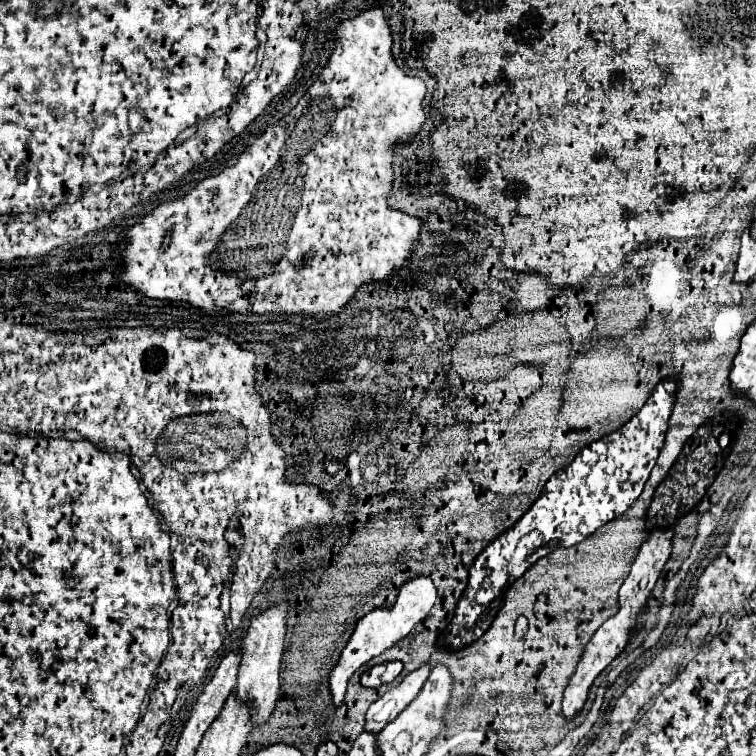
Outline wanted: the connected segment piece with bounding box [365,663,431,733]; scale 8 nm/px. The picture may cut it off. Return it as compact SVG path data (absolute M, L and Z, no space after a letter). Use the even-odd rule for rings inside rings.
M423 663L417 671L411 671L397 687L389 689L383 697L379 697L367 711L365 729L379 733L387 723L391 723L399 715L399 711L403 711L419 695L429 673L431 663Z

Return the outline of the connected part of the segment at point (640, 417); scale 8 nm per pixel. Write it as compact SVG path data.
M665 379L661 381L653 391L651 397L647 399L647 403L643 405L643 409L631 419L627 421L621 429L605 435L599 441L593 441L591 445L587 445L569 465L571 469L563 468L555 473L546 483L544 490L541 491L539 499L525 511L525 515L505 533L501 533L495 541L491 541L477 557L475 563L469 571L469 583L457 603L455 615L447 627L445 637L455 641L455 643L471 643L475 639L479 639L491 625L491 621L495 619L495 615L499 613L501 605L499 599L505 593L505 587L509 587L515 579L519 579L527 567L531 567L537 559L549 555L553 549L557 547L571 547L577 545L579 541L583 541L587 535L591 535L593 531L597 531L601 525L605 525L607 521L623 515L631 503L641 495L643 485L659 457L659 449L663 445L665 439L665 431L667 431L667 421L673 409L673 381Z

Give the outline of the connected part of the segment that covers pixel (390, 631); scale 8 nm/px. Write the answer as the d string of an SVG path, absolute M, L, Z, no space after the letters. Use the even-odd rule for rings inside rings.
M417 575L415 579L407 579L401 585L399 595L397 595L397 599L395 599L395 603L391 607L377 607L377 609L373 609L371 613L367 613L365 617L361 617L357 621L357 627L355 627L355 631L353 631L347 647L343 649L343 653L339 657L339 663L335 665L335 669L329 675L329 685L331 685L331 695L333 695L333 703L335 705L341 705L349 677L363 663L367 663L369 659L377 657L379 653L387 651L389 647L393 647L395 643L399 643L401 639L405 639L411 633L411 629L427 617L427 613L433 607L435 599L437 597L427 595L427 583L421 583L421 575Z

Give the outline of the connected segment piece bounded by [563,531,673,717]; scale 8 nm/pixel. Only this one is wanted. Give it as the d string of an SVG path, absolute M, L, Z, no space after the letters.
M653 531L653 535L649 535L641 549L637 559L631 565L631 573L627 575L627 579L623 581L621 589L619 589L619 609L615 615L611 615L589 639L589 643L585 645L585 651L577 663L575 673L569 679L569 685L565 687L565 695L563 695L563 713L565 717L573 717L575 713L581 711L585 699L587 699L587 691L591 687L591 683L595 681L595 677L625 649L625 645L629 643L629 635L635 633L637 621L641 617L641 611L645 611L645 603L651 595L651 589L655 585L655 581L659 579L659 575L663 573L663 565L667 563L669 555L671 555L671 537L673 531Z

